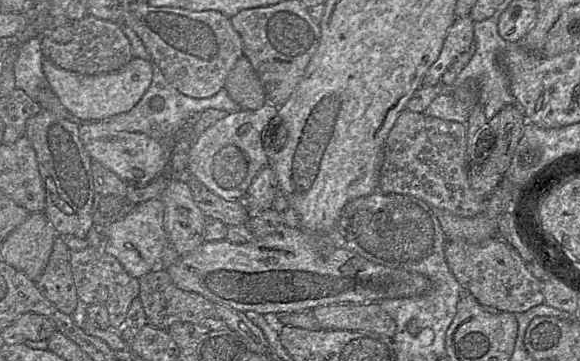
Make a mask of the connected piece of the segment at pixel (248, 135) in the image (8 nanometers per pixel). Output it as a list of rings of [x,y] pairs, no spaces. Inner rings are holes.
[[[266,101],[256,110],[240,110],[229,113],[226,117],[218,120],[208,127],[193,143],[188,157],[187,169],[209,190],[227,201],[244,201],[246,192],[256,175],[269,165],[269,158],[266,155],[265,129],[271,119],[278,114],[279,107]],[[234,145],[238,147],[247,157],[248,171],[245,179],[240,185],[233,189],[221,188],[213,178],[212,164],[214,155],[224,146]]]

